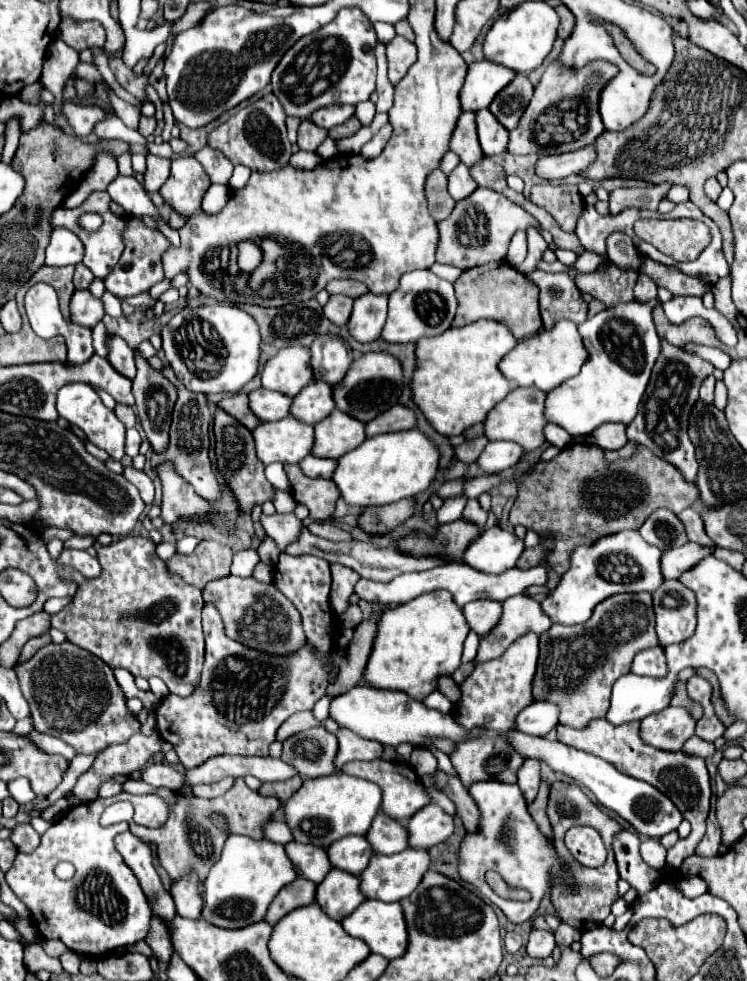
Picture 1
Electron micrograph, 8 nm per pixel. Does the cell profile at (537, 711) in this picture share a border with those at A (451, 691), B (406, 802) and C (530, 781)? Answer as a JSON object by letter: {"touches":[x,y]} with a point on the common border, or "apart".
{"A":"apart","B":"apart","C":"apart"}

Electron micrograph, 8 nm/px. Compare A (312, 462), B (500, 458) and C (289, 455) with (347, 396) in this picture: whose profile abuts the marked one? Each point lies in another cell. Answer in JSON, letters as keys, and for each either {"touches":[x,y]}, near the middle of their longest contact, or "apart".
{"A":"apart","B":"apart","C":"apart"}

